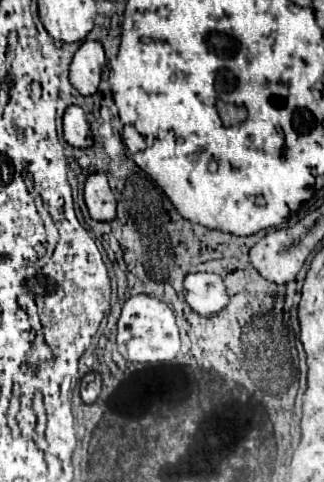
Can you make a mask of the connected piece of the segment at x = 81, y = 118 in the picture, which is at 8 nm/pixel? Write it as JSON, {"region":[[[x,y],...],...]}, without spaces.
{"region":[[[71,105],[65,109],[63,135],[65,135],[65,141],[77,149],[87,149],[93,145],[89,123],[79,105]]]}

